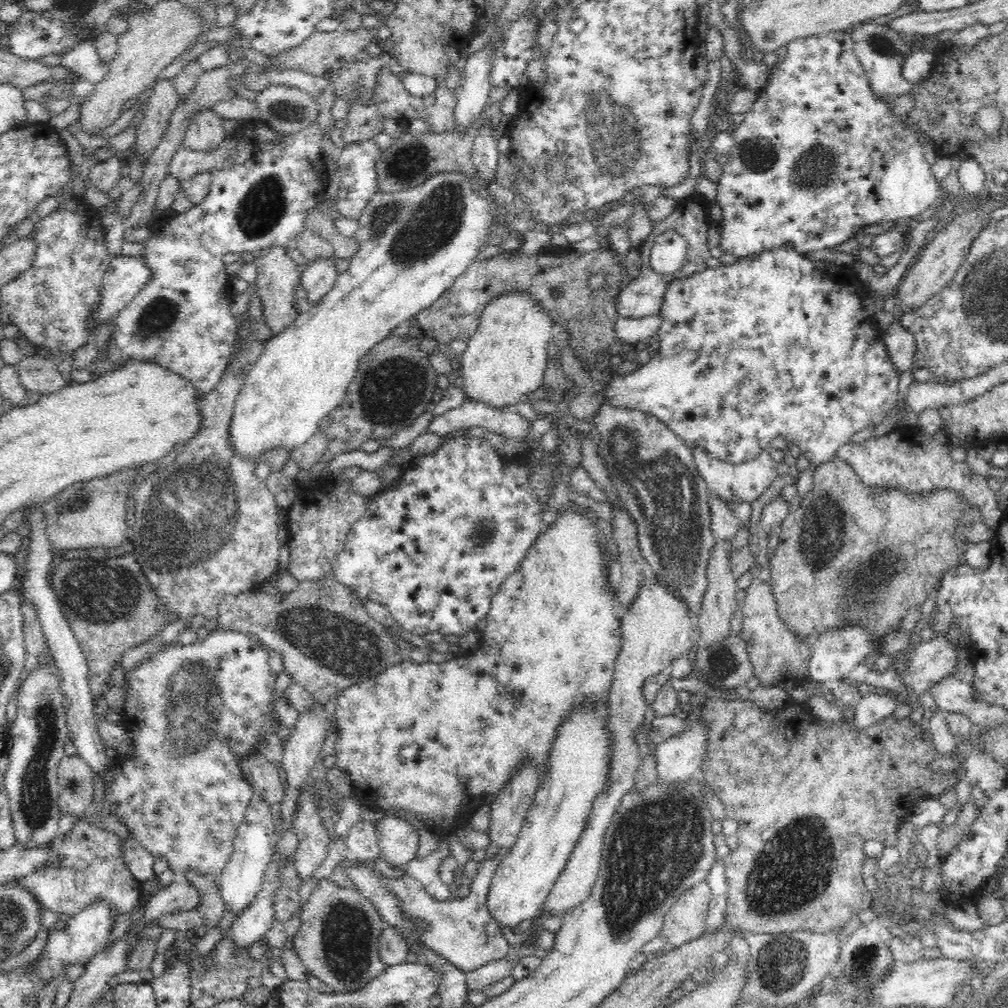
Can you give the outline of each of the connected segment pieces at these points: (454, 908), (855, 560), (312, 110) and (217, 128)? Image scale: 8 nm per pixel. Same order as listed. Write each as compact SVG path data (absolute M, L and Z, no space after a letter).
M504 847L491 859L487 857L478 859L475 881L471 884L470 893L463 899L436 900L424 890L424 886L419 880L406 874L399 879L388 877L388 882L386 882L390 891L394 893L394 898L400 899L400 907L410 917L412 924L419 920L429 924L425 931L418 929L418 935L424 944L464 972L476 970L485 962L502 958L508 954L510 943L502 936L500 925L489 913L486 897L496 869L509 852L510 848Z
M838 456L820 463L813 472L813 488L803 496L797 509L790 512L778 526L780 542L778 542L775 554L772 554L772 558L769 559L772 578L768 584L772 587L772 593L776 597L778 617L784 621L784 625L790 629L790 632L797 634L797 636L810 636L805 642L812 646L812 648L815 646L816 638L820 634L843 628L846 625L848 627L866 629L871 634L871 638L882 639L888 632L897 631L908 612L912 608L918 609L922 607L924 602L928 600L928 597L934 593L937 583L943 577L943 574L951 567L958 566L960 561L962 561L962 558L958 556L959 548L956 542L956 534L959 533L962 527L960 516L964 514L966 508L970 507L971 505L968 504L968 501L960 493L956 493L952 489L934 489L918 495L918 493L906 493L900 487L890 487L889 489L869 487L860 480L852 466Z
M270 86L258 92L256 103L259 118L277 132L296 134L310 124L318 124L318 101L299 87Z
M210 108L193 113L181 147L194 152L218 150L226 140L223 119Z

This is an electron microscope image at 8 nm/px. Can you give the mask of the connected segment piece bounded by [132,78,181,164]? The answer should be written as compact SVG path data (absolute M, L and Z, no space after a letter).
M168 78L156 80L150 98L144 104L144 118L138 124L137 140L132 146L135 154L143 156L142 164L145 164L147 158L154 152L154 148L158 148L164 132L168 132L166 128L180 100L179 93L173 86L173 80Z

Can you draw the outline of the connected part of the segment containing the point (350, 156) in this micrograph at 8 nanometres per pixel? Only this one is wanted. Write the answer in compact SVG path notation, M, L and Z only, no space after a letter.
M374 139L364 140L358 144L350 144L336 153L332 166L341 172L341 184L337 196L337 210L343 217L358 220L366 210L372 196L378 193L378 177L375 162L380 156L381 149Z

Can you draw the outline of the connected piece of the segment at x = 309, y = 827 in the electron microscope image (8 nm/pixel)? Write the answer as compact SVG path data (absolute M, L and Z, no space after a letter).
M306 787L297 799L299 803L291 826L292 831L298 835L299 843L292 855L300 879L308 881L326 858L331 839L328 830L322 825L314 793Z

